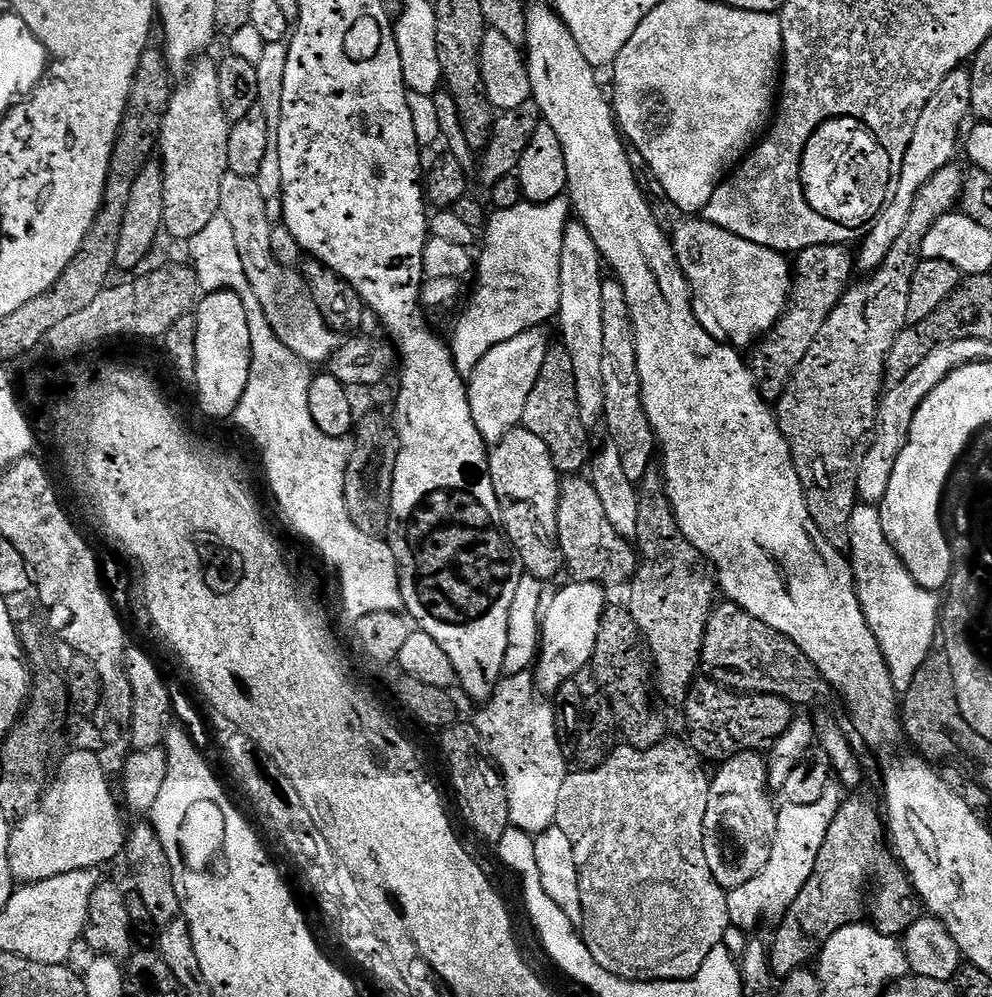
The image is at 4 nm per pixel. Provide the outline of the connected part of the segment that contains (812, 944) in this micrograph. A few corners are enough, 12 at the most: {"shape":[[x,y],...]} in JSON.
{"shape":[[847,797],[771,941],[771,973],[801,971],[857,923],[901,937],[923,903],[883,815]]}

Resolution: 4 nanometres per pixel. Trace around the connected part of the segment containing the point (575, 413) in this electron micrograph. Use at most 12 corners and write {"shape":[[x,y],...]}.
{"shape":[[549,350],[523,427],[556,471],[580,474],[589,429],[578,410],[574,362]]}

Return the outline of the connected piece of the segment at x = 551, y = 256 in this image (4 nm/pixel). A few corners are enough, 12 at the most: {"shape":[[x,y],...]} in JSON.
{"shape":[[563,196],[491,213],[450,344],[465,378],[559,315]]}

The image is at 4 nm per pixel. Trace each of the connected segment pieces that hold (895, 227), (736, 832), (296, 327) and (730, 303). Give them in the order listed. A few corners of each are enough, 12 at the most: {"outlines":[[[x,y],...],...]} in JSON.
{"outlines":[[[967,69],[934,92],[903,159],[894,202],[859,241],[858,268],[882,266],[914,200],[953,163],[971,115]],[[743,752],[710,780],[706,862],[725,890],[774,846],[768,762]],[[228,172],[231,223],[256,303],[309,366],[338,347],[312,287],[272,249],[270,201]],[[703,218],[671,233],[692,295],[745,350],[788,310],[789,257]]]}

